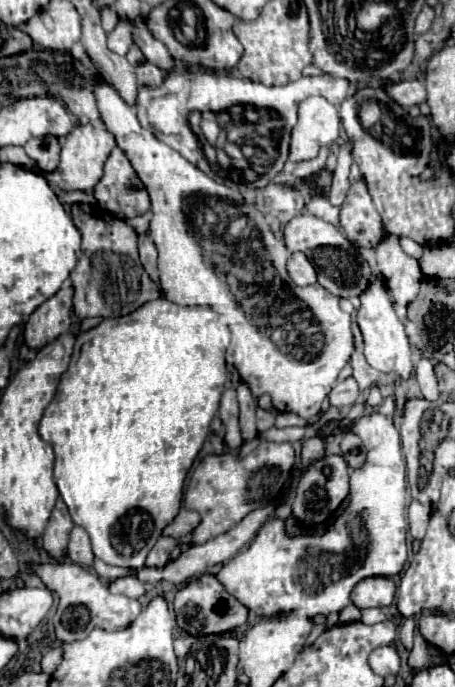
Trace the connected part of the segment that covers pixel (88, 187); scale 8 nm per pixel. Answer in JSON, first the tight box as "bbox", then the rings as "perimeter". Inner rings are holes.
{"bbox":[58,126,116,194],"perimeter":[[[76,126],[70,136],[66,136],[62,150],[60,150],[60,164],[58,164],[58,186],[66,192],[70,190],[80,190],[90,194],[98,180],[102,178],[102,168],[104,162],[110,154],[110,150],[116,146],[114,136],[104,130],[104,128],[94,128],[94,126]]]}

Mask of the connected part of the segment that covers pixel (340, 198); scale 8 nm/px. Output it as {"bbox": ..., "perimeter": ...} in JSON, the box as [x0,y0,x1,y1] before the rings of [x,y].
{"bbox":[328,140,352,206],"perimeter":[[[346,140],[340,150],[338,150],[338,164],[334,170],[334,180],[332,180],[332,188],[328,194],[328,202],[332,206],[340,206],[344,202],[344,196],[348,192],[348,172],[350,172],[350,164],[352,164],[352,142]]]}

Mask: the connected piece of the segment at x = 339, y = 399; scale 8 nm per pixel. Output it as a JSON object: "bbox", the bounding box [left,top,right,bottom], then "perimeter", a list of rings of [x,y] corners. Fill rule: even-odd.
{"bbox":[330,376,360,406],"perimeter":[[[352,376],[346,380],[338,380],[330,392],[330,404],[332,406],[352,406],[358,394],[360,394],[360,388]]]}

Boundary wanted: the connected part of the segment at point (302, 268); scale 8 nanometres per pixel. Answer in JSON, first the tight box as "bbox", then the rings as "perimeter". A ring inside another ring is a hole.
{"bbox":[288,258,316,286],"perimeter":[[[290,258],[288,274],[296,286],[310,286],[316,282],[316,272],[306,258]]]}

